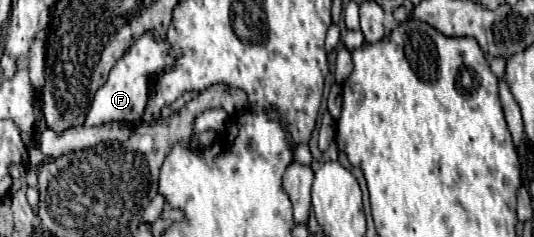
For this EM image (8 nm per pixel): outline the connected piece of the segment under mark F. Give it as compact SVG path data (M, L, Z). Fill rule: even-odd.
M148 31L144 37L140 37L112 67L106 83L96 91L90 111L86 115L86 127L100 127L110 121L128 121L130 125L138 127L142 119L142 111L148 101L150 91L150 77L162 75L166 69L174 65L174 59L170 55L168 41L156 41L154 33Z

